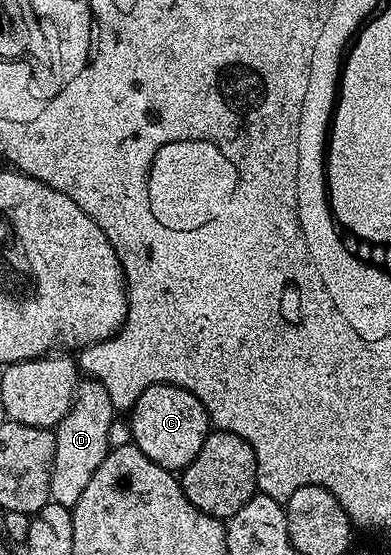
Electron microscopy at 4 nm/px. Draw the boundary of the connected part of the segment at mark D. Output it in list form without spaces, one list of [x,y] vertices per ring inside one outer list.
[[[85,380],[77,387],[73,403],[63,416],[63,420],[55,428],[55,460],[51,472],[51,482],[86,482],[89,483],[95,468],[103,464],[109,454],[109,429],[113,426],[115,411],[111,404],[111,396],[107,396],[107,388],[101,382]]]

